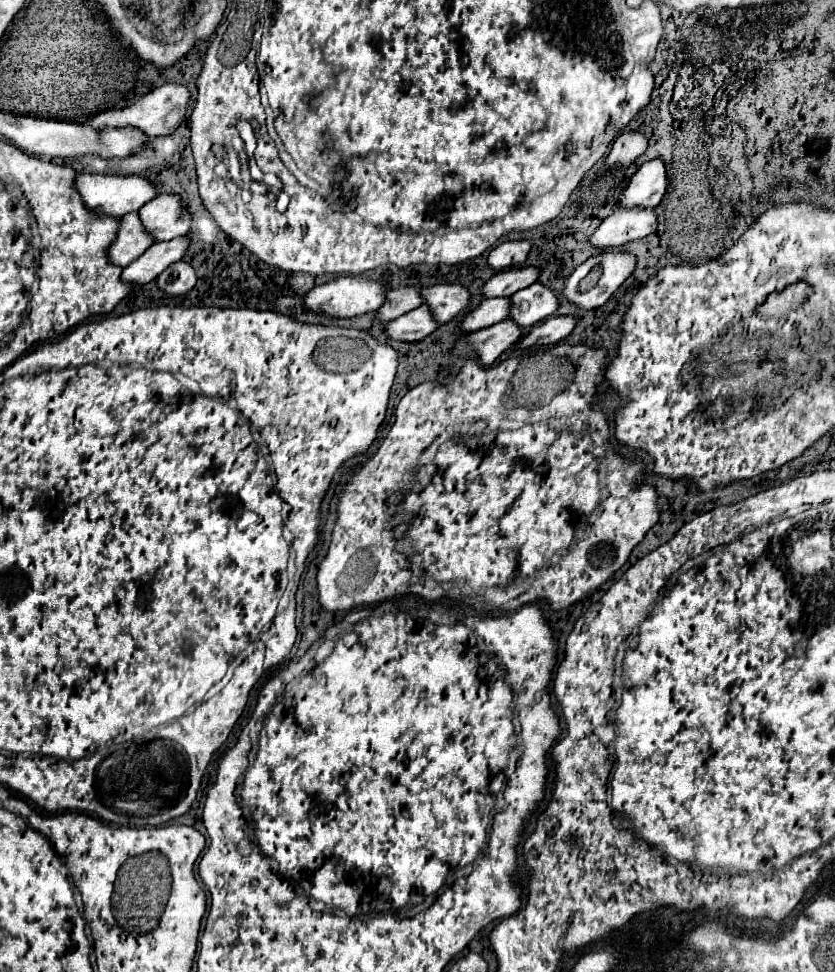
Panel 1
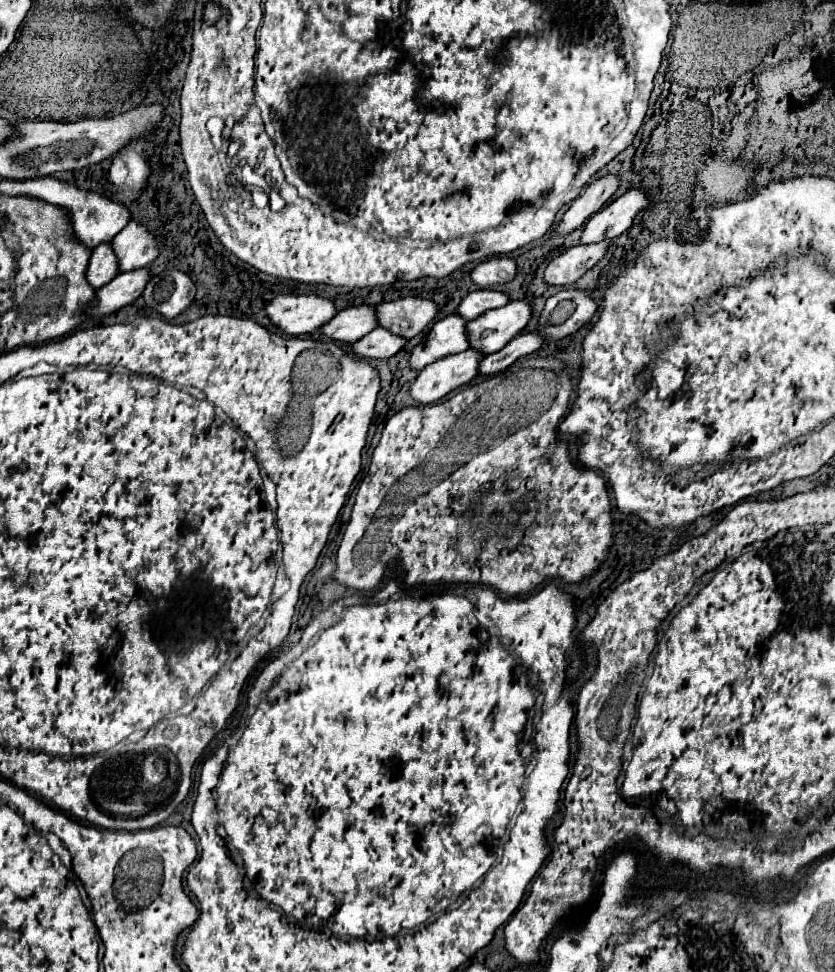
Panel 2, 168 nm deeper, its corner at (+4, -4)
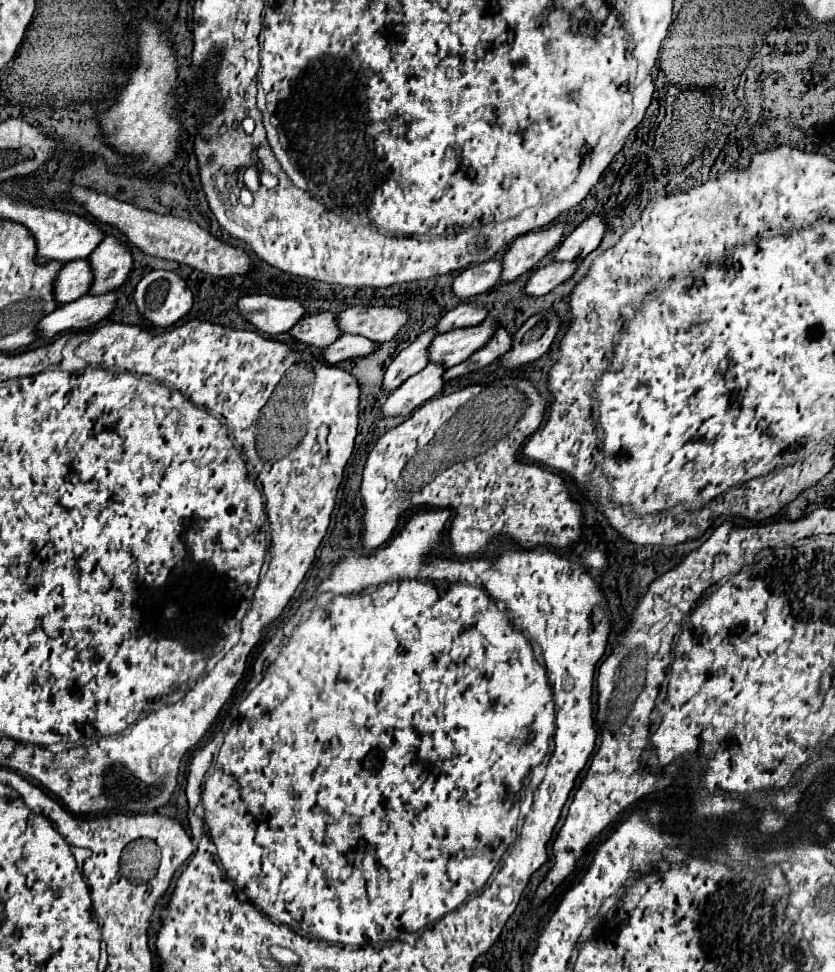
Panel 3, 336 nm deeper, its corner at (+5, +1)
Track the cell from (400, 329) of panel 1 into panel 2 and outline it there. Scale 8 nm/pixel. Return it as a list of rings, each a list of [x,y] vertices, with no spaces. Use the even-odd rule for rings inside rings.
[[[378,327],[354,343],[354,355],[364,359],[388,359],[404,349],[406,343],[408,339],[402,339],[402,335],[396,337],[390,335],[390,331],[384,331],[384,327]]]

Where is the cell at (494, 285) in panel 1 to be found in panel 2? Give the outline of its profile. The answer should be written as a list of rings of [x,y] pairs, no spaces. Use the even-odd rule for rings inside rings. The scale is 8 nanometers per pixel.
[[[476,289],[476,291],[468,293],[462,299],[462,303],[458,307],[458,313],[466,321],[472,321],[472,319],[476,319],[478,315],[482,315],[488,309],[504,307],[508,301],[510,301],[510,295],[504,293],[504,291],[498,291],[498,289]]]

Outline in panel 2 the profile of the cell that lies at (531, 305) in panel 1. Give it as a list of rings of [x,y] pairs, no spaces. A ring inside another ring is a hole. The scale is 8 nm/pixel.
[[[510,301],[504,307],[486,311],[478,319],[466,325],[470,347],[484,353],[500,351],[508,341],[522,333],[522,329],[532,319],[532,305],[528,301]]]

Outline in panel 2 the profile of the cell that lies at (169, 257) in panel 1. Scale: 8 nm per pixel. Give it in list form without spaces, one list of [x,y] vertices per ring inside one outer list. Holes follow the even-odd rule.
[[[140,267],[140,271],[126,271],[116,275],[110,283],[98,289],[98,301],[90,307],[92,317],[102,317],[118,311],[124,305],[130,305],[138,299],[150,279],[150,267]]]

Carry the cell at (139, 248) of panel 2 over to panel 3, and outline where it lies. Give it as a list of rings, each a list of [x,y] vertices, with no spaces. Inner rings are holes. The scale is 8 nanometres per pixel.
[[[107,236],[91,254],[89,254],[89,266],[93,272],[93,284],[89,288],[89,294],[107,294],[109,290],[117,290],[131,266],[133,258],[125,244],[121,244],[115,236]]]

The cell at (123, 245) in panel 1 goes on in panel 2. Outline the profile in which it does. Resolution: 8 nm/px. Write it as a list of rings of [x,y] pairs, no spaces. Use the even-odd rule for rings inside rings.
[[[100,243],[90,257],[90,265],[86,271],[88,283],[96,289],[110,283],[118,275],[118,263],[114,259],[114,251],[110,251],[110,243]]]

